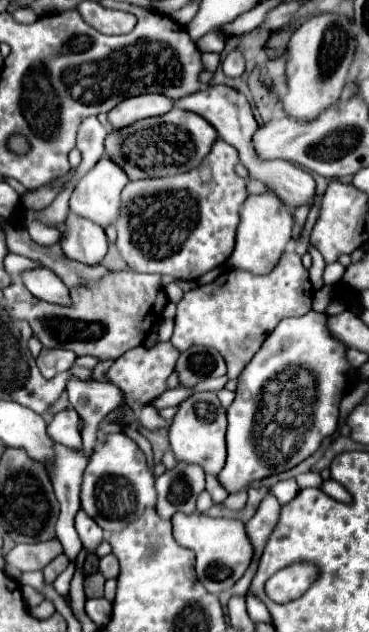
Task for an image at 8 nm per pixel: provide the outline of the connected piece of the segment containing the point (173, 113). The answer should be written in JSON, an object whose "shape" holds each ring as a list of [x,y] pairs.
{"shape":[[[171,109],[161,117],[141,119],[129,127],[109,131],[109,135],[105,137],[105,153],[113,163],[117,163],[127,173],[129,179],[143,177],[141,171],[169,165],[179,167],[181,173],[187,173],[201,165],[201,161],[211,151],[217,139],[219,139],[217,129],[201,115],[183,109]]]}

